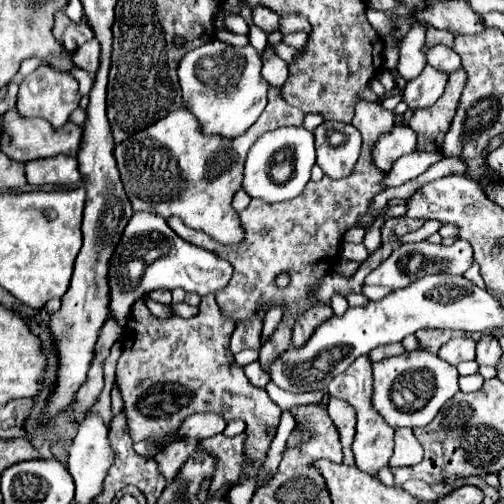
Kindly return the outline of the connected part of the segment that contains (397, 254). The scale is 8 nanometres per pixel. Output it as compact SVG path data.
M457 240L453 246L443 246L443 244L431 244L431 242L409 242L403 244L401 248L393 250L393 254L375 270L367 276L363 284L363 294L369 300L381 300L387 294L405 288L413 280L435 274L435 272L451 272L451 274L463 274L473 262L473 252L471 246L465 240Z

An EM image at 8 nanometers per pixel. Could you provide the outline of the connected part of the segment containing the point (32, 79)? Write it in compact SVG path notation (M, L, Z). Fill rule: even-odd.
M39 66L35 72L25 76L25 80L19 86L19 96L17 96L17 112L23 116L31 118L45 118L53 124L53 128L61 128L71 112L79 106L81 94L79 94L79 84L71 74L57 72L49 66Z

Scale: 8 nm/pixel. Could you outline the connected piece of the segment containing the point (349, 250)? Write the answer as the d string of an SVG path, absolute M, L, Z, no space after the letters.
M343 242L343 244L341 244L341 256L347 258L347 260L353 260L353 262L359 262L359 264L361 264L361 262L369 256L369 252L367 252L367 248L365 248L363 244Z

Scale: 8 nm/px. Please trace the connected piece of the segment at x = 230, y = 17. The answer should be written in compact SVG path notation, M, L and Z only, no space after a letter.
M227 14L225 18L225 26L235 32L235 34L247 34L249 32L249 26L245 24L245 20L241 16L235 16L235 14Z

